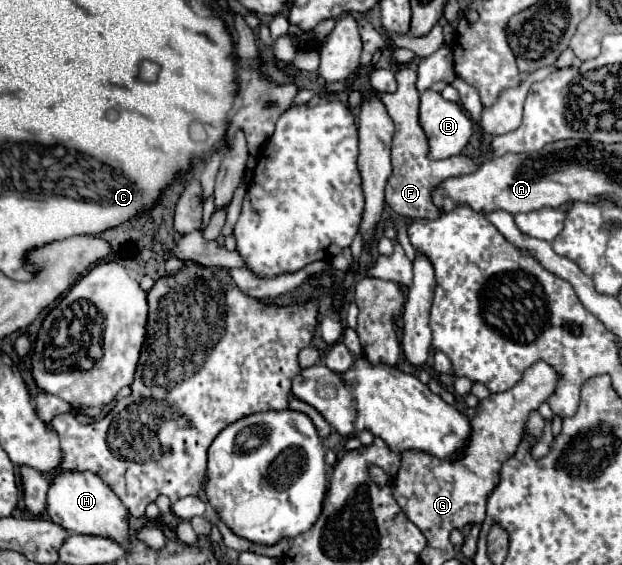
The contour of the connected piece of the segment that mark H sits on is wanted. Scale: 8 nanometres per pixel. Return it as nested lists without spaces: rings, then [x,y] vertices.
[[[63,471],[55,477],[49,493],[47,493],[47,517],[61,525],[63,529],[71,529],[79,535],[97,535],[113,539],[121,545],[131,541],[129,535],[129,511],[119,501],[119,497],[93,473],[69,473]]]

